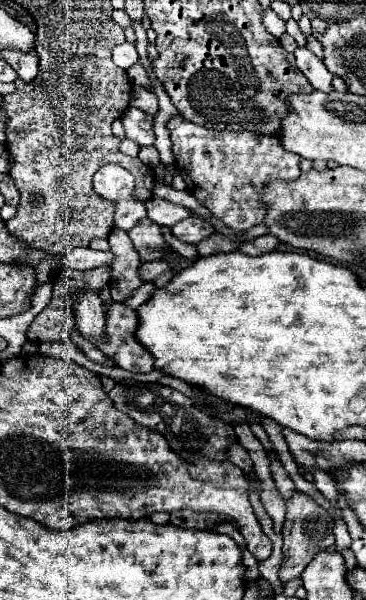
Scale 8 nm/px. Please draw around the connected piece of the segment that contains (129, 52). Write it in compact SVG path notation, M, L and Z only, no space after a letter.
M128 42L118 44L116 48L112 48L112 58L114 58L114 62L116 62L120 68L128 70L128 68L138 60L136 46L134 46L134 44L128 44Z

